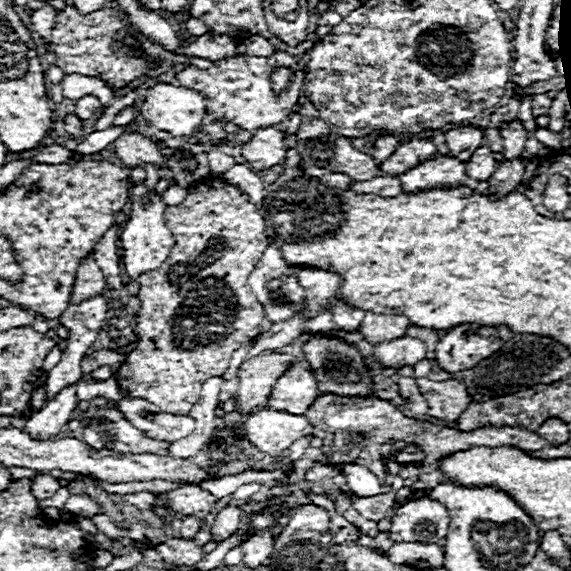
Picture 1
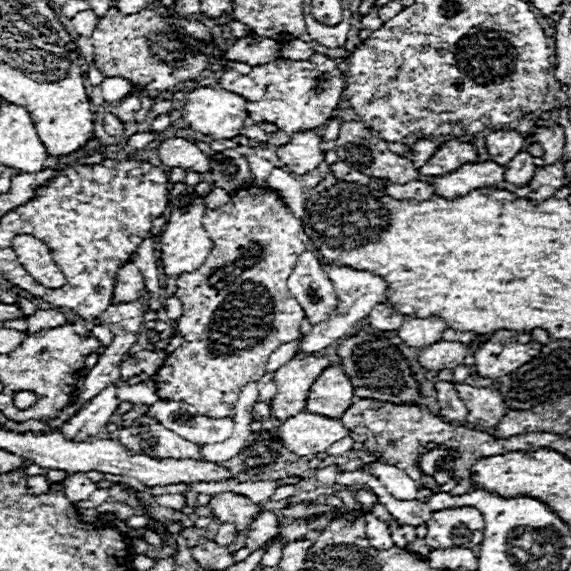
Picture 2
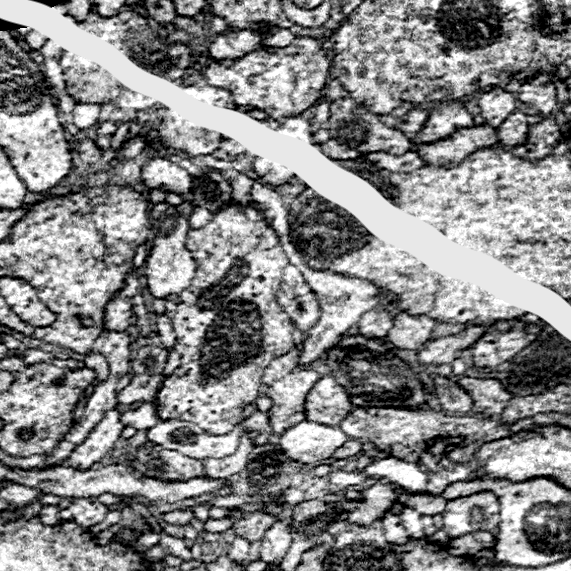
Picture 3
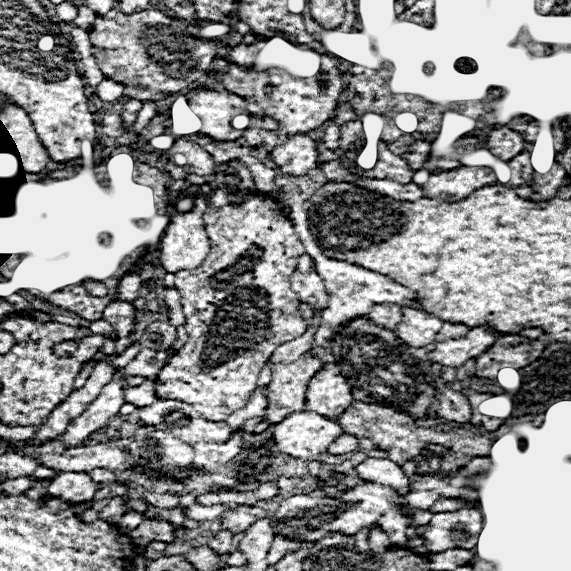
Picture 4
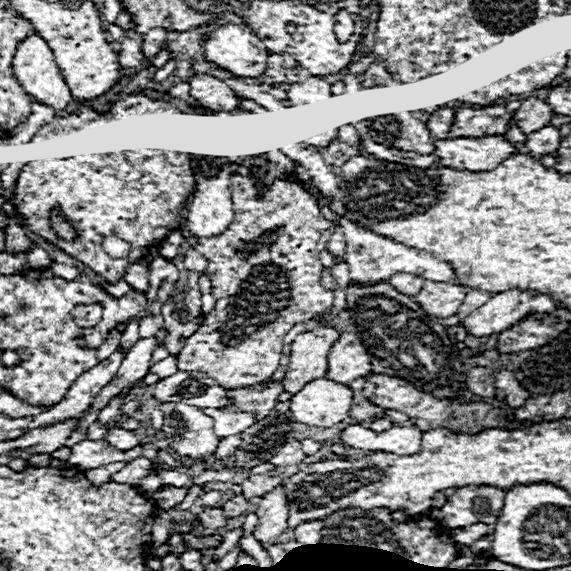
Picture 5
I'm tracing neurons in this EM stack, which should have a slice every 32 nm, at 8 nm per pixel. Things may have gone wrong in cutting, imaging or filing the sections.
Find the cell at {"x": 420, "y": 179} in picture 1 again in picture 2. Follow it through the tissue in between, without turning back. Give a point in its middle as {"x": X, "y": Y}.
{"x": 456, "y": 184}

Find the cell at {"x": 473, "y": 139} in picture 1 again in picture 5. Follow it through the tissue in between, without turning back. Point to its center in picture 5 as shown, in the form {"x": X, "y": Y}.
{"x": 535, "y": 115}

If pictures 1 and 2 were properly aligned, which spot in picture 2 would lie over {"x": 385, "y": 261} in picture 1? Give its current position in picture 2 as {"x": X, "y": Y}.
{"x": 424, "y": 265}

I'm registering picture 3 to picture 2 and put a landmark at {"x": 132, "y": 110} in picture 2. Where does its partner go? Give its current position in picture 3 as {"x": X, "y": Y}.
{"x": 107, "y": 134}

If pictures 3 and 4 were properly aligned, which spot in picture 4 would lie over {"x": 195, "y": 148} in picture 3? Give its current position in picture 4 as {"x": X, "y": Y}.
{"x": 218, "y": 133}

